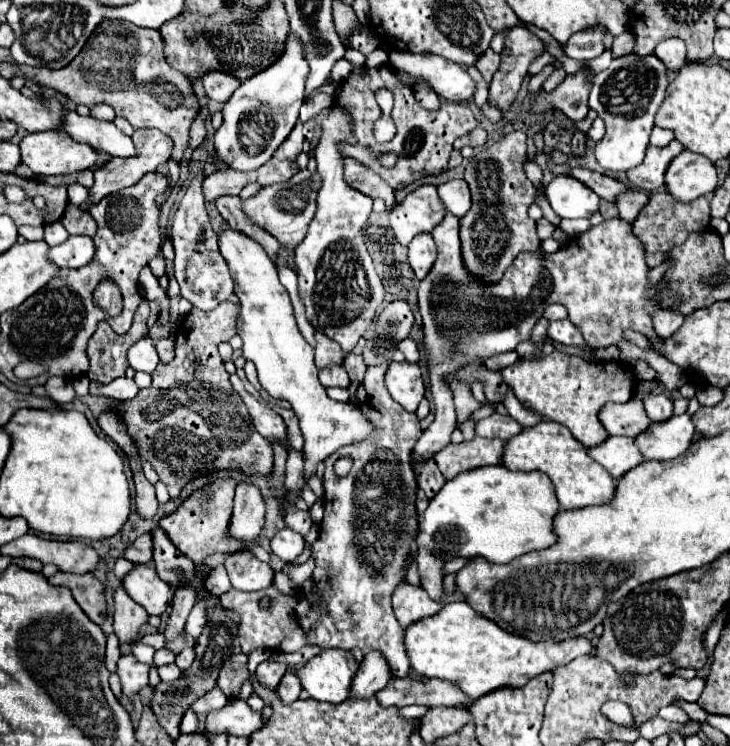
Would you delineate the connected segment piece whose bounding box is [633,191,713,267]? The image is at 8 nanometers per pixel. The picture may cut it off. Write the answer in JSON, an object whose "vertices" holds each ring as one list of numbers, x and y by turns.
{"vertices":[[657,191,657,193,649,195,649,203,639,211,639,215,633,221,633,231,645,245,647,265,649,267,661,265,665,255,669,253,669,249,673,249,675,245,685,243,689,233,695,233,695,231,701,231,701,229,709,227,709,221,711,221,711,199,713,199,713,195,709,193,709,195,701,195,695,201,679,203,665,191]]}

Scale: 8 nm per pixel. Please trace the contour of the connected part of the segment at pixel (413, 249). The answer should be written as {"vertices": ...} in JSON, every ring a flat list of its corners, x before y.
{"vertices":[[421,233,413,237,413,241,409,243,409,265,413,267,417,279,423,279,429,273,435,257,437,257,437,249,429,233]]}

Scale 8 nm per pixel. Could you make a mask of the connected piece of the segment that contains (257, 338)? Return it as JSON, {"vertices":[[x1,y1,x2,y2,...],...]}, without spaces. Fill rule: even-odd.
{"vertices":[[225,221,219,231,219,249,235,281,235,295,241,301,237,335,243,339,243,357,255,363,261,387,267,389,271,397,287,399,299,417,301,433,305,439,303,485,307,485,309,479,317,473,317,465,321,461,325,461,339,447,369,437,369,433,373,433,373,425,357,405,333,401,325,387,319,383,319,369,313,363,313,349,297,329,289,293,281,285,275,263,265,253,265,249,261,249,257,241,249,241,249,237,243,233,229,229]]}

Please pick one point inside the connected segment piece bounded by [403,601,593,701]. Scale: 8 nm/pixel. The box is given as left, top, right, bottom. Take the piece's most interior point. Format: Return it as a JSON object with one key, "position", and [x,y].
{"position":[457,644]}

